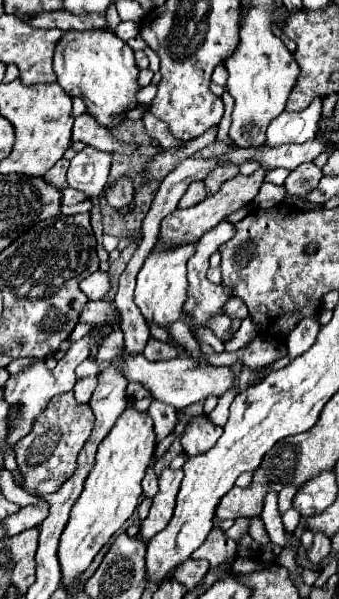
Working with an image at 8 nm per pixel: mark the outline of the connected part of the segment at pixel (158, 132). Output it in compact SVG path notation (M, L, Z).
M150 111L145 112L142 122L144 122L144 128L146 128L148 136L154 138L154 140L158 140L158 144L160 144L162 148L168 148L168 146L180 146L180 144L182 144L180 140L172 140L172 138L170 138L168 126L164 126L164 122L160 122L156 116L152 116Z

